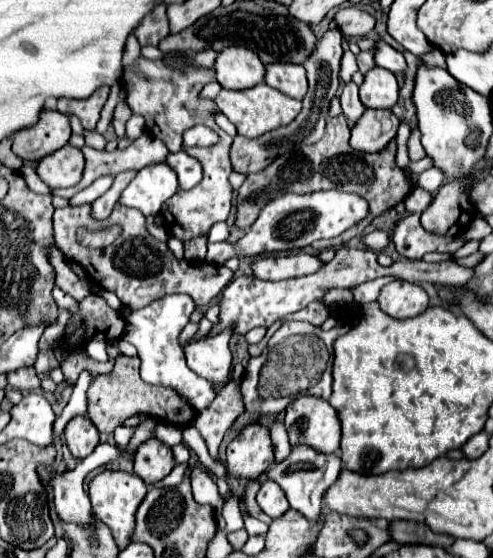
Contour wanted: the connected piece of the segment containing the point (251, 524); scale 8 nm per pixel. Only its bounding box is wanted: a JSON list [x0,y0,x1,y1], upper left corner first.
[240,499,268,535]

